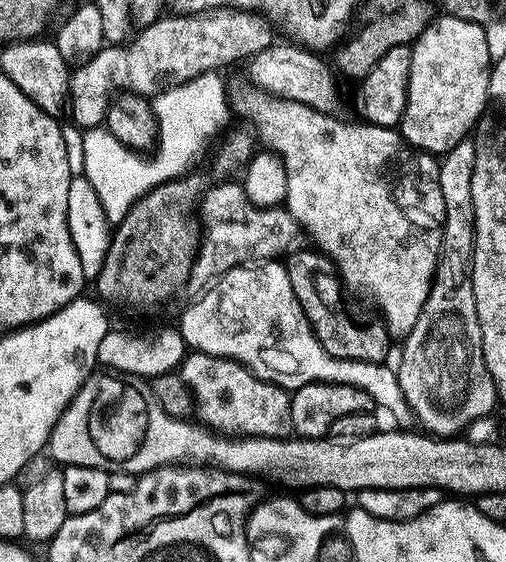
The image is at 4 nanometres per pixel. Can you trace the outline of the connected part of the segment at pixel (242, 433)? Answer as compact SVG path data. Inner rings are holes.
M193 350L181 361L179 374L194 398L196 419L213 432L229 438L285 438L293 432L290 393L277 384L260 380L238 360Z

